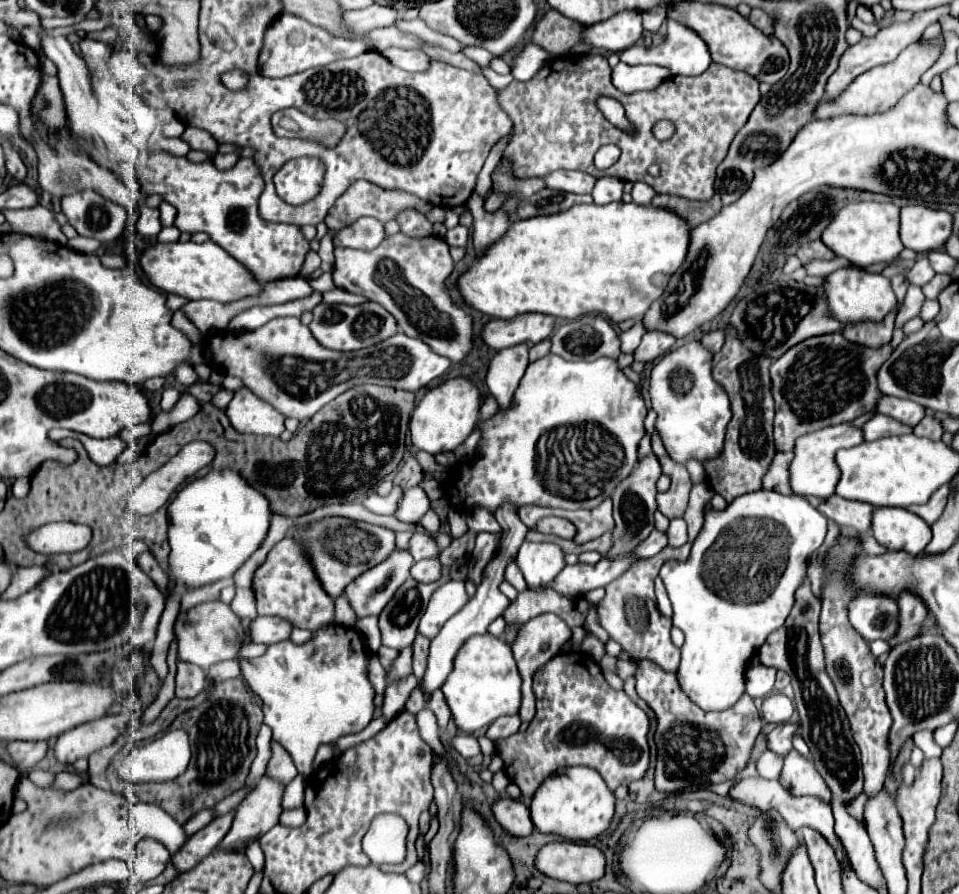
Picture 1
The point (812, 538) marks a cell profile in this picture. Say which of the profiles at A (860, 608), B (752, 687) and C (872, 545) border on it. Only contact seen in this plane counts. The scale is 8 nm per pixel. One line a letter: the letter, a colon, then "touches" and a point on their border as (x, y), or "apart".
A: apart
B: touches (744, 679)
C: apart

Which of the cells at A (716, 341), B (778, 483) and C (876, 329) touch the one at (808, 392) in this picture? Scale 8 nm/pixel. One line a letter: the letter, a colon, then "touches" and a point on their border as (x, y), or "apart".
A: apart
B: touches (784, 451)
C: touches (862, 345)

